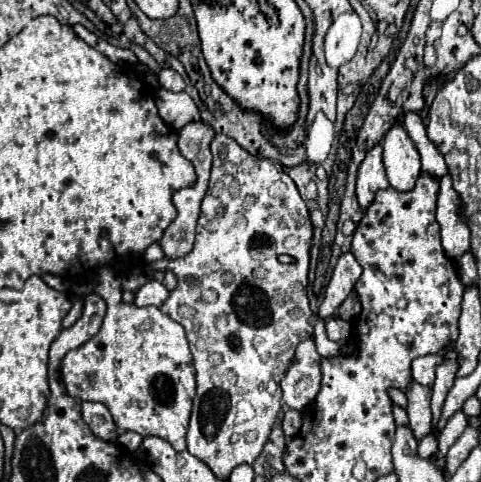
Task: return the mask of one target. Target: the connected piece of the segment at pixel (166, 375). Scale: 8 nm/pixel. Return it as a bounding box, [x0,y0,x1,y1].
[61,268,195,452]

